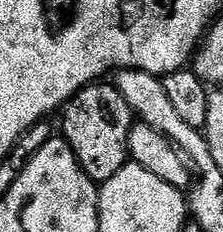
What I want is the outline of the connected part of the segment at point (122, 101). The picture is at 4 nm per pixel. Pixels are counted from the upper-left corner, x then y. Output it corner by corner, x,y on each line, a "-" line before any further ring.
97,81
84,87
63,108
64,131
62,138
68,142
74,157
82,169
97,185
103,185
118,169
129,162
128,142
132,132
134,116
126,97
111,82

